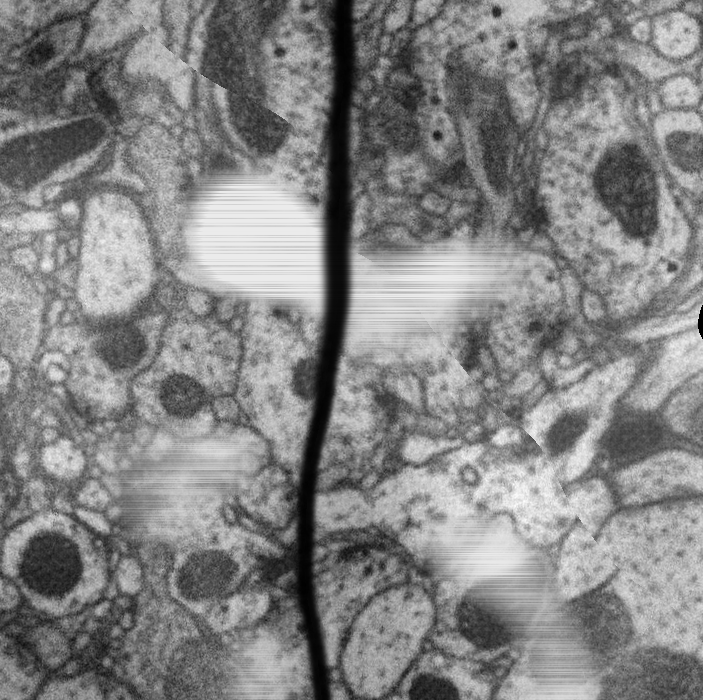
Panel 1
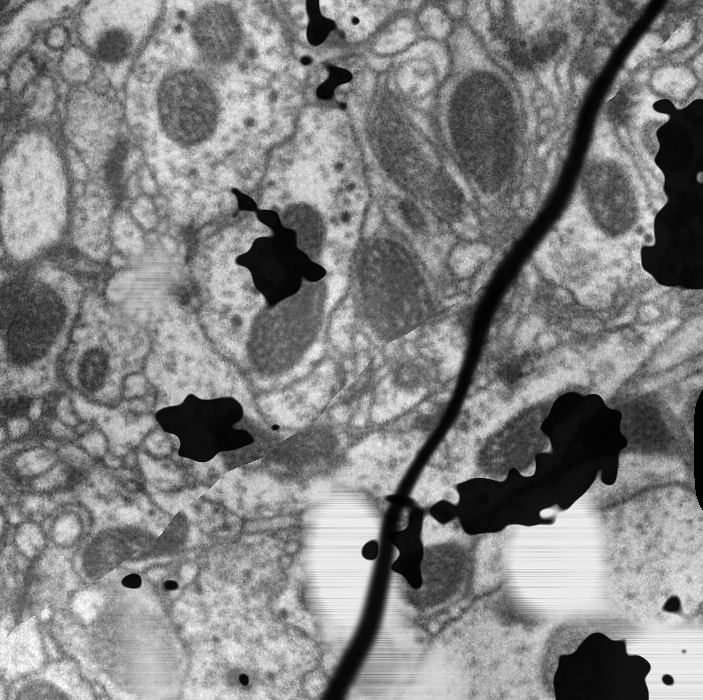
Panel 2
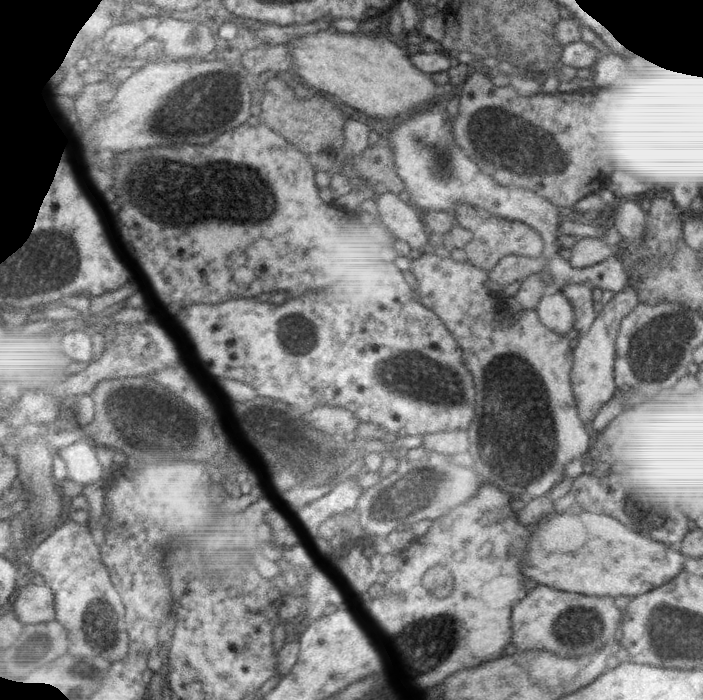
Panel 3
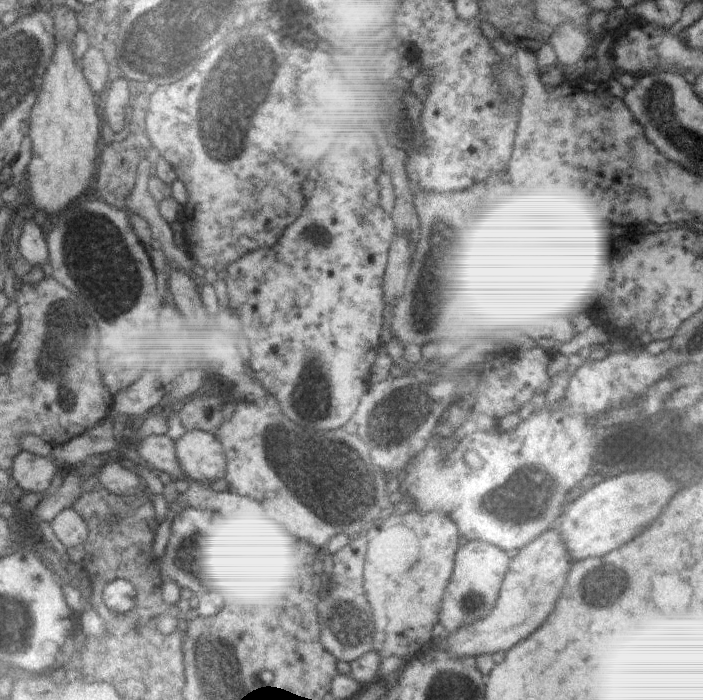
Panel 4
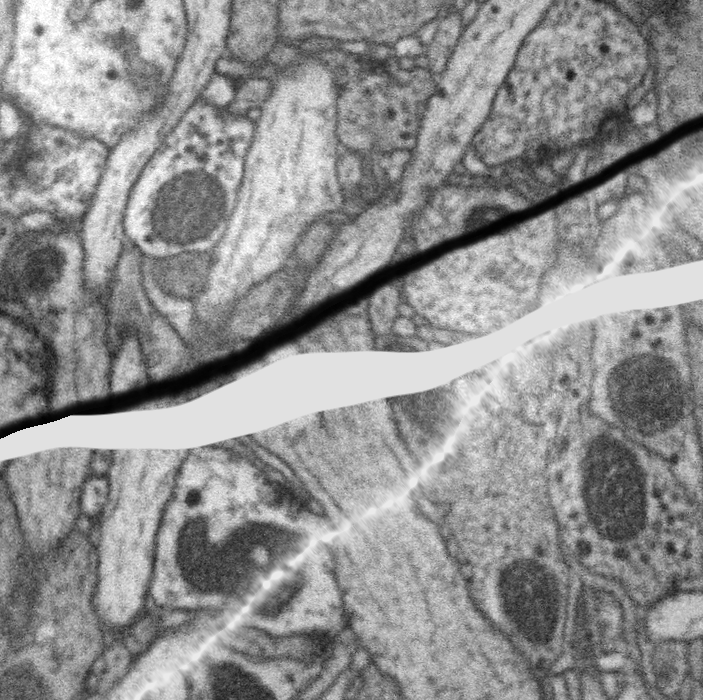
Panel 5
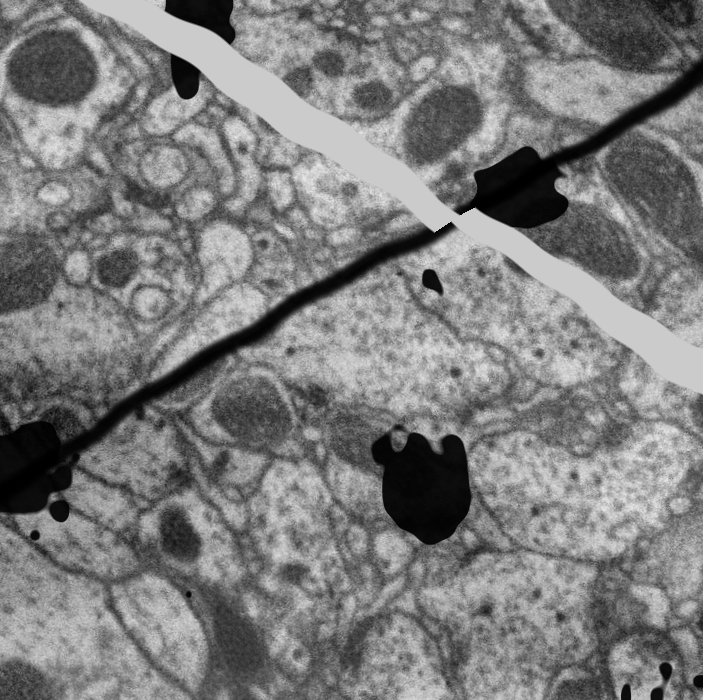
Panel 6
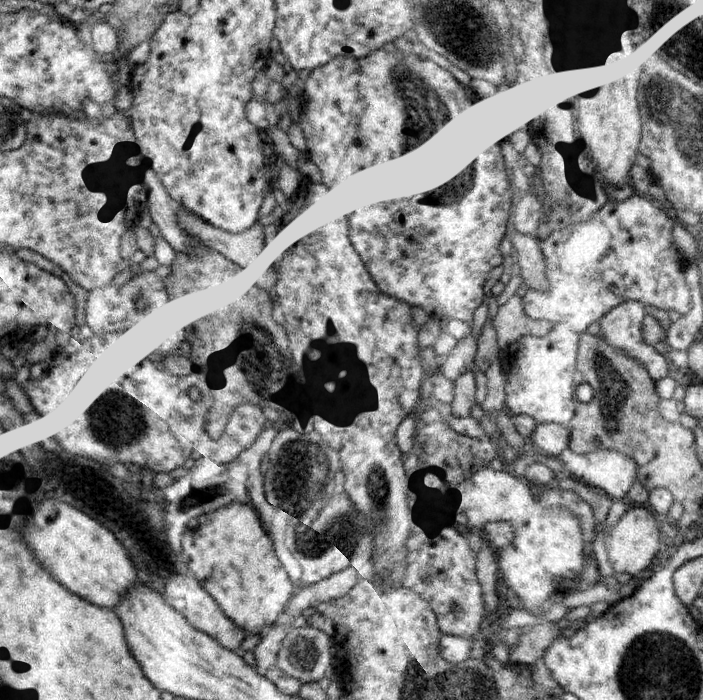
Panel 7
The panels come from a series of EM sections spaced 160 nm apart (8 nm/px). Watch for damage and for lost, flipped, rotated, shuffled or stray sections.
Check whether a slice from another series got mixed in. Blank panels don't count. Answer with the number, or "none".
5

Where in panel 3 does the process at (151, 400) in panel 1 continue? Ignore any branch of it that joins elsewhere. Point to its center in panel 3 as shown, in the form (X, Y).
(493, 239)

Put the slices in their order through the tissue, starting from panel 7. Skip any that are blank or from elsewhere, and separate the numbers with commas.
7, 6, 4, 3, 2, 1

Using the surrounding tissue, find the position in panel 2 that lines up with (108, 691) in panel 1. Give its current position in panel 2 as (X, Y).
(41, 641)

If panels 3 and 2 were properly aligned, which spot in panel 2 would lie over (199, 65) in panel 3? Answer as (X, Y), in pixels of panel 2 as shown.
(88, 14)

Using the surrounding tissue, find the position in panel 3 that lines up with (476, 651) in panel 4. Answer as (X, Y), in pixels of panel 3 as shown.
(626, 641)

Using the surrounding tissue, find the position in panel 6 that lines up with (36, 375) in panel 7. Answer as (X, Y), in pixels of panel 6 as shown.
(314, 639)

